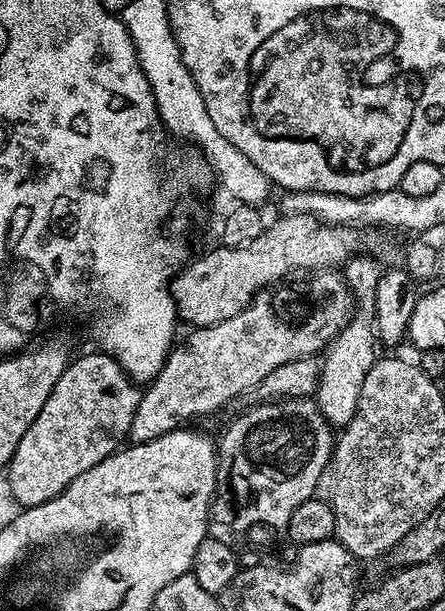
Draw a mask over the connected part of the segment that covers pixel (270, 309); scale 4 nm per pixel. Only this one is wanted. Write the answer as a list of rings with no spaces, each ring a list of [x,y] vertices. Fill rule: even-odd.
[[[335,269],[312,271],[306,277],[299,278],[258,291],[250,305],[241,309],[241,313],[212,327],[192,330],[192,335],[183,344],[180,342],[172,346],[171,354],[163,362],[157,377],[146,384],[145,390],[140,394],[137,413],[133,417],[129,434],[130,442],[148,443],[150,439],[161,437],[170,431],[178,431],[186,424],[183,423],[186,419],[191,419],[194,415],[207,415],[210,411],[225,406],[230,399],[245,394],[250,387],[251,390],[258,388],[259,383],[265,381],[265,377],[269,377],[269,373],[273,373],[273,369],[280,365],[318,356],[351,320],[351,291],[347,288],[342,274]]]

